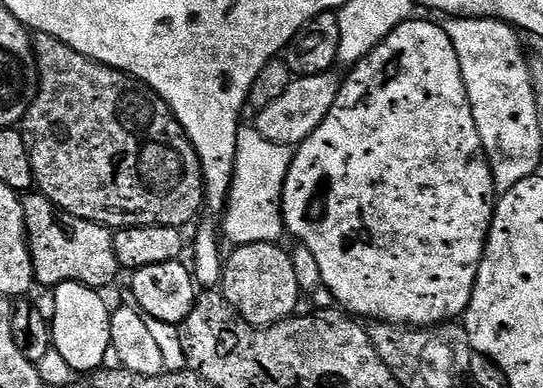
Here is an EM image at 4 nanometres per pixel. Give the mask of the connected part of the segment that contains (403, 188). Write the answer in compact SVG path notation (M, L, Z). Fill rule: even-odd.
M409 20L394 28L394 32L390 32L390 36L382 40L382 44L375 46L365 58L361 58L349 69L352 71L349 72L348 79L343 79L334 100L334 108L330 108L326 120L322 120L322 124L314 128L314 132L305 142L295 147L282 188L280 210L284 214L285 231L289 235L293 234L299 245L310 248L310 256L318 260L323 289L328 289L349 315L360 320L368 318L367 320L377 322L395 322L413 328L436 328L449 320L459 319L470 304L478 268L492 227L492 211L498 191L478 128L475 127L474 116L471 114L467 86L462 80L462 68L458 64L458 52L454 52L454 44L450 44L450 36L443 25L435 26L432 22L416 21Z

